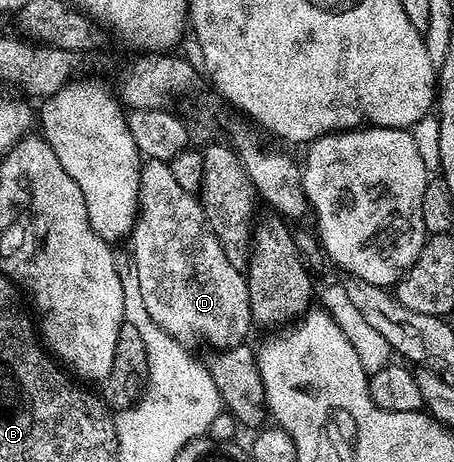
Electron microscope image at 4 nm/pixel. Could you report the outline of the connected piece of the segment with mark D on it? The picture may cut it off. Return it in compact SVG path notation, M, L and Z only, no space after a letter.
M165 160L143 163L133 240L132 259L140 278L140 295L156 326L181 344L211 344L214 350L234 348L247 339L252 321L243 269L228 262L206 223L199 197L177 184Z

